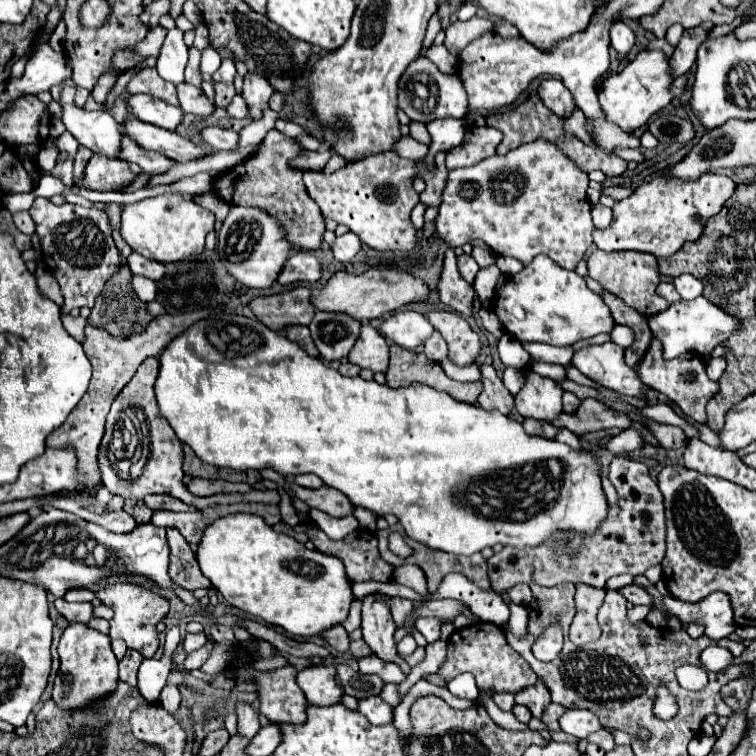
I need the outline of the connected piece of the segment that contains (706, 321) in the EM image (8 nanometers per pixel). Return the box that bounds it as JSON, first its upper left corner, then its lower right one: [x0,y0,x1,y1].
[647,296,737,358]

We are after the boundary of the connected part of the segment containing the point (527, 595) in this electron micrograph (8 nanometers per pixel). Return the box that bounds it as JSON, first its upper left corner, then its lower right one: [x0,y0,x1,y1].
[508,584,532,606]

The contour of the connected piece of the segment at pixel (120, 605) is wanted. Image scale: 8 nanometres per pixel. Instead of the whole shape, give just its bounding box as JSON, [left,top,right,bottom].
[97,584,169,658]

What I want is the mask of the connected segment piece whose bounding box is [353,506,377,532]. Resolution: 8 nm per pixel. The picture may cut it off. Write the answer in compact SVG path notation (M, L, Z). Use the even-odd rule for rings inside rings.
M355 506L355 514L353 514L353 516L359 520L361 528L371 530L371 532L375 532L375 530L377 530L377 528L375 528L375 514L373 514L373 512L369 512L369 510L365 510L365 508Z

